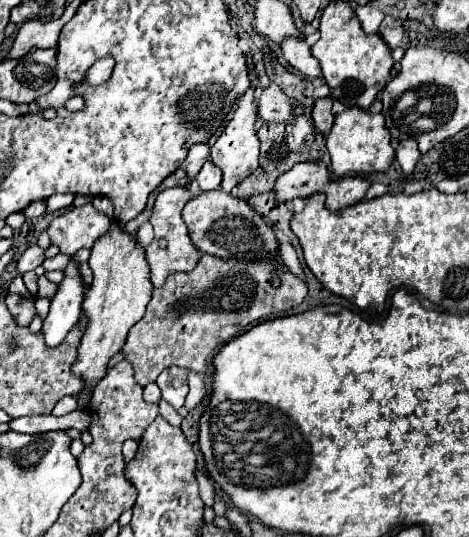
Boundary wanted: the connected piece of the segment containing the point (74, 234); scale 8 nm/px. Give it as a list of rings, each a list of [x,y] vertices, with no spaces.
[[[86,204],[82,208],[72,208],[68,210],[66,214],[62,216],[56,216],[52,220],[52,224],[48,226],[48,234],[50,234],[50,242],[56,244],[60,248],[62,254],[68,254],[68,256],[74,256],[78,250],[82,248],[92,248],[92,244],[102,238],[106,232],[110,230],[110,218],[102,212],[98,212],[92,204]]]

